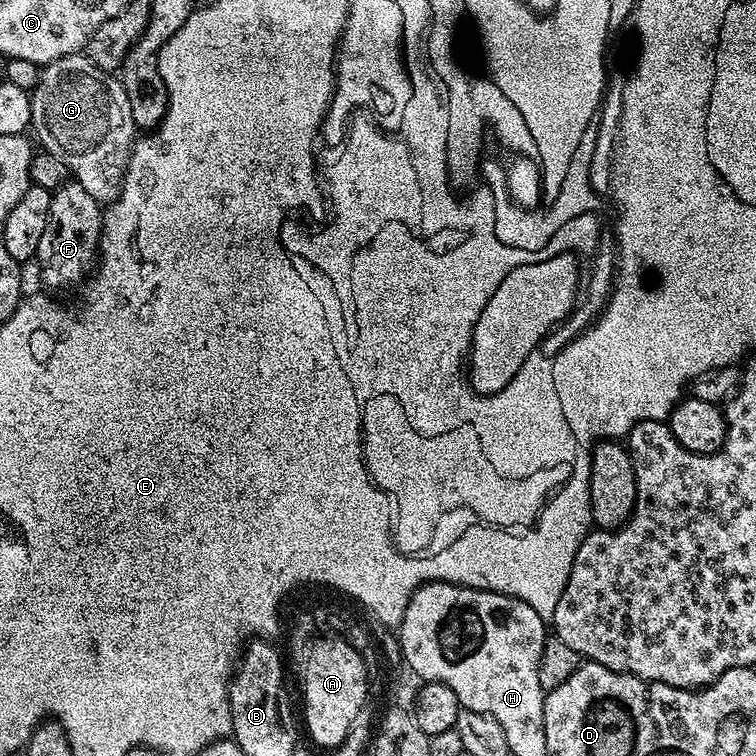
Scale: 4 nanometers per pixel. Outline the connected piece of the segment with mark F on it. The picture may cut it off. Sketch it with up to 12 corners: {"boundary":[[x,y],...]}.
{"boundary":[[75,182],[52,192],[38,242],[56,288],[93,271],[102,204]]}

